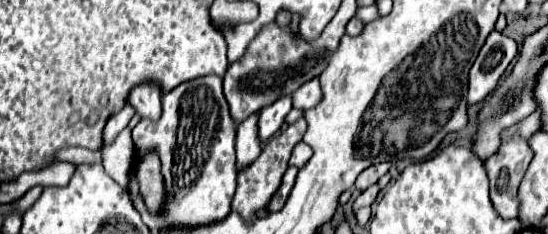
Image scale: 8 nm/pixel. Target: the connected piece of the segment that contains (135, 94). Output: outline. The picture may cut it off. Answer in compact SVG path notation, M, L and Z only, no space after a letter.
M157 81L137 85L137 89L129 93L129 103L141 117L157 121L161 117L161 85Z

